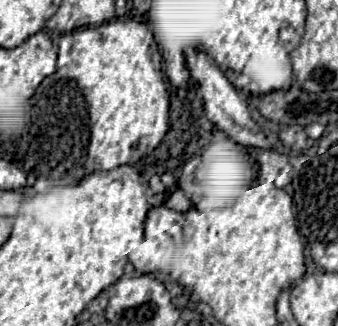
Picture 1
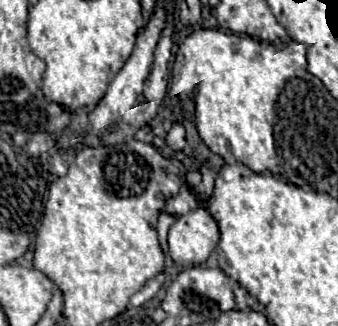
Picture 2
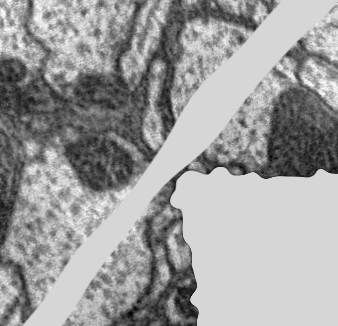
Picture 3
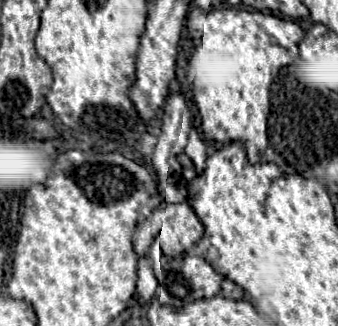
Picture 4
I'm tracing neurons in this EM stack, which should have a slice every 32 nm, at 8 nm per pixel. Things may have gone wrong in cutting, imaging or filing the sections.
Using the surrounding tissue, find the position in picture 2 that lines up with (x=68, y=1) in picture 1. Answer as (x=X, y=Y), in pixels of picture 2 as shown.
(x=265, y=10)

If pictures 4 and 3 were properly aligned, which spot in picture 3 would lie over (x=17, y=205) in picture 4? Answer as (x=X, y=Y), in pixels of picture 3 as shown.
(x=10, y=176)

